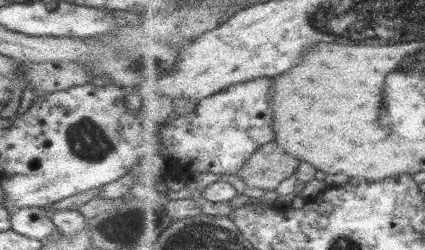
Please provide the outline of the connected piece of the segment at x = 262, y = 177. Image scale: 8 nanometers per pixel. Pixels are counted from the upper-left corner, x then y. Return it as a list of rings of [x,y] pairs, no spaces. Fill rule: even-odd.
[[[272,142],[261,147],[247,163],[241,167],[241,171],[236,174],[246,187],[258,187],[259,189],[273,191],[281,181],[289,179],[295,175],[295,169],[303,161],[297,156],[291,156]],[[275,167],[278,171],[272,171]]]

